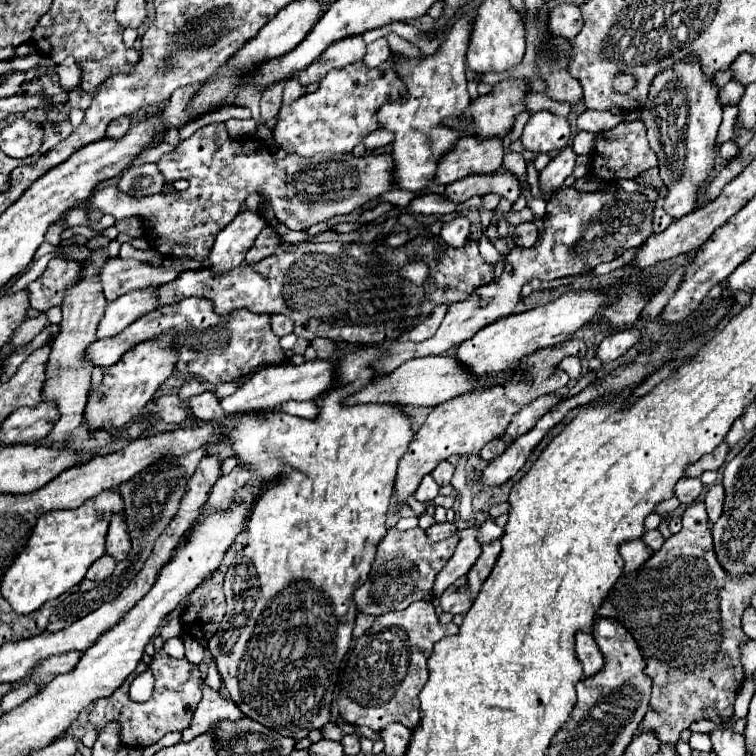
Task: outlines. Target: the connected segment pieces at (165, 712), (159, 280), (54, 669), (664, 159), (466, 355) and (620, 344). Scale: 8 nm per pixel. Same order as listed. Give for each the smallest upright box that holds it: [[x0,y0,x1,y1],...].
[[89,650,201,748],[99,258,185,302],[23,652,83,684],[641,58,721,218],[457,290,607,376],[597,326,641,364]]

